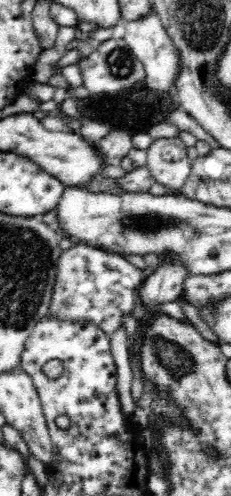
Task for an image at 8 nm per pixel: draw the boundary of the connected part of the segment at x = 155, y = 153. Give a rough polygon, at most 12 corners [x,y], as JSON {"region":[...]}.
{"region":[[179,137],[154,140],[145,166],[157,182],[181,192],[191,172]]}

